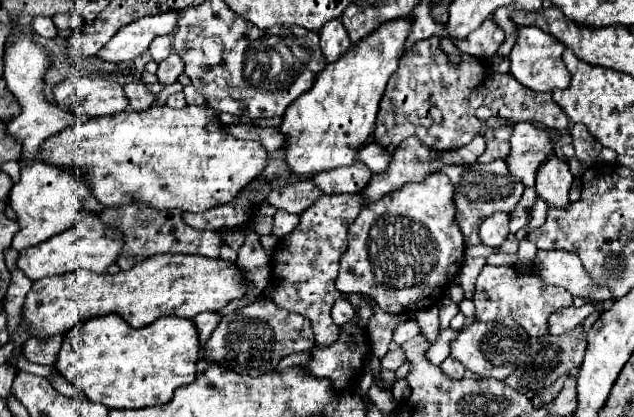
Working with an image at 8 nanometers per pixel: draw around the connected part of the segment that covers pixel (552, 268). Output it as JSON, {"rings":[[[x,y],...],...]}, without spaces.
{"rings":[[[538,249],[536,257],[532,259],[534,271],[542,277],[548,285],[560,285],[568,289],[574,297],[584,297],[590,301],[608,301],[612,293],[606,287],[598,287],[592,283],[590,275],[582,271],[580,257],[568,251],[546,251]]]}

